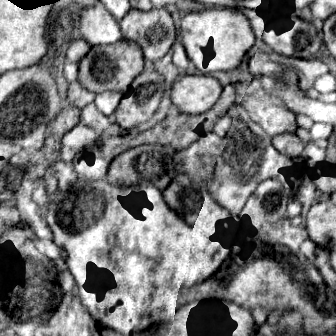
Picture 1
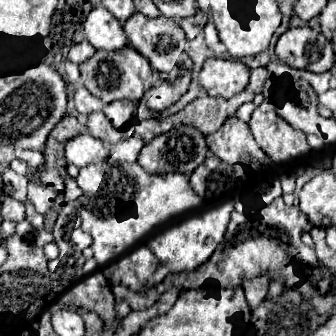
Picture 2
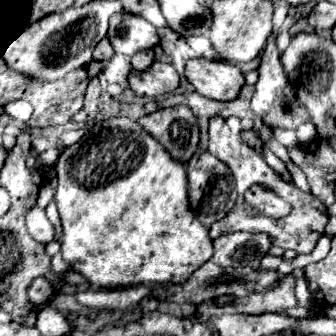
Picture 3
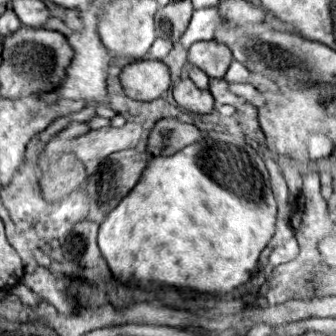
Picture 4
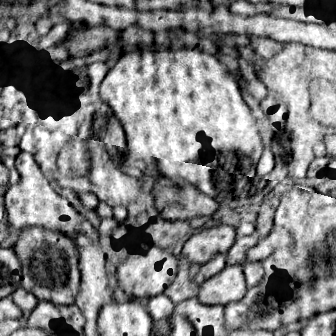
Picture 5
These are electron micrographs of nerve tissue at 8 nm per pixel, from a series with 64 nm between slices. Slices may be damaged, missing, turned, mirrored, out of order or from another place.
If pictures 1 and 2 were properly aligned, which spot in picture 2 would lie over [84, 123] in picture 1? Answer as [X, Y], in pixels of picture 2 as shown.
[90, 133]

